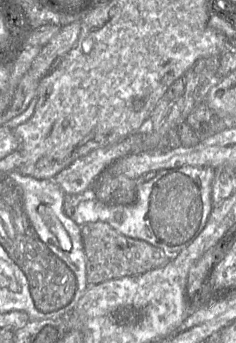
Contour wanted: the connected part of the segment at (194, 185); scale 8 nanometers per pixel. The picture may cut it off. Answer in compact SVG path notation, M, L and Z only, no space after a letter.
M182 166L151 171L135 180L137 188L133 204L106 204L89 194L79 198L72 220L79 226L105 222L124 236L143 240L166 254L178 255L201 233L214 208L211 199L214 169Z

